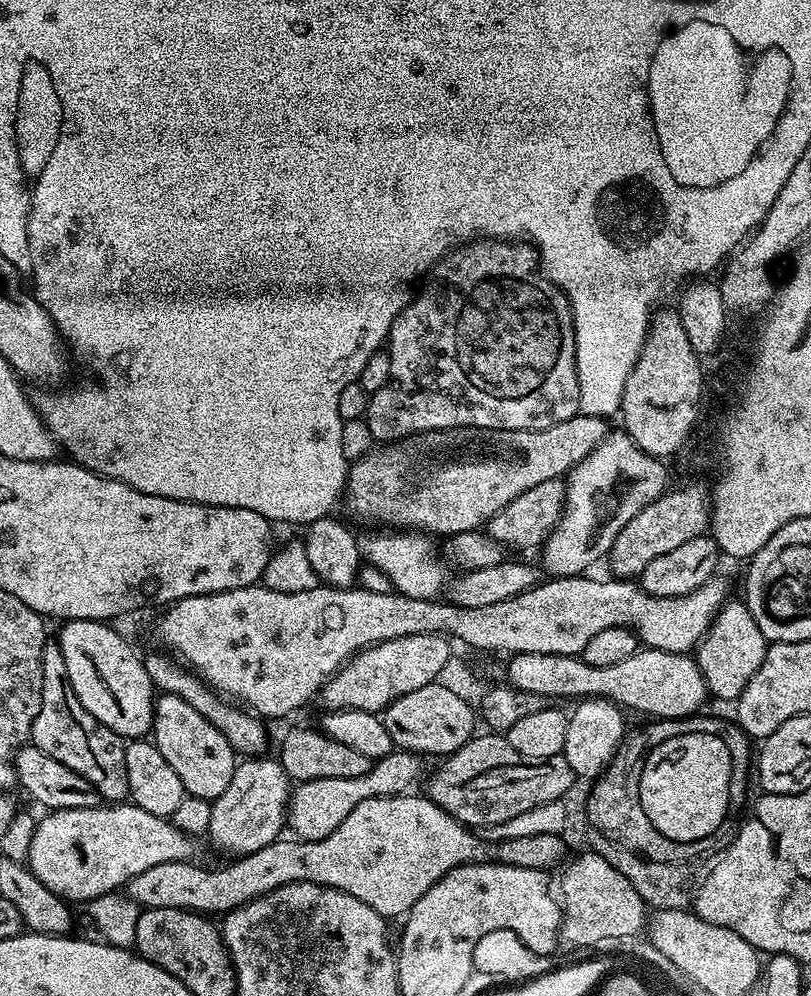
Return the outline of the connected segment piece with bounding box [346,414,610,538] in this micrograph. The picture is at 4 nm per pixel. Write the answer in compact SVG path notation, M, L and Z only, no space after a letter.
M577 414L574 418L570 418L566 422L558 422L541 432L494 430L493 428L446 428L439 432L418 432L415 436L406 436L399 440L381 443L379 446L372 446L376 448L370 449L365 456L360 456L357 460L353 459L348 465L346 504L348 500L348 504L352 507L352 512L356 516L381 516L382 519L397 524L397 529L400 530L411 530L421 534L437 532L440 538L456 535L459 532L474 531L481 526L487 525L492 516L498 514L498 510L502 510L510 502L514 502L514 498L518 498L518 494L522 494L523 491L530 490L532 486L536 486L540 482L567 477L568 473L572 471L572 467L578 462L582 462L582 458L586 458L586 454L590 454L590 450L594 450L594 446L598 446L598 442L602 442L602 438L607 436L610 431L610 425L600 417L603 415L584 415Z

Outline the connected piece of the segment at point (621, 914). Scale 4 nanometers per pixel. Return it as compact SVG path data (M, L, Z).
M584 850L577 860L570 860L563 865L564 873L560 876L561 941L568 946L598 946L602 944L602 940L616 940L639 931L641 933L646 924L646 905L638 890L634 890L634 886L630 886L630 882L626 882L626 878L622 878L622 874L618 874L618 870L614 870L614 866L610 866L610 862L606 862L606 858L602 858L597 852Z

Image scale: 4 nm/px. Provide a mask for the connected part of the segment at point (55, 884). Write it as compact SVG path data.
M108 802L98 808L57 808L44 814L28 840L26 863L42 886L65 901L91 902L94 898L123 889L128 881L142 874L142 870L150 870L150 866L158 866L158 862L191 861L195 857L192 855L196 852L196 844L193 837L178 831L165 817L150 814L131 802Z

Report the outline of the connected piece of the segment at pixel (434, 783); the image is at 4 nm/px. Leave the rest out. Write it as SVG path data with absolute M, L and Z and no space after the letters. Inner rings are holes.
M500 734L488 736L473 735L456 752L443 757L436 768L436 773L428 780L426 795L442 810L451 814L457 822L473 830L487 830L495 824L507 822L522 810L534 810L534 806L542 806L551 800L563 800L574 781L570 762L561 754L550 758L526 758L510 746L507 738Z

